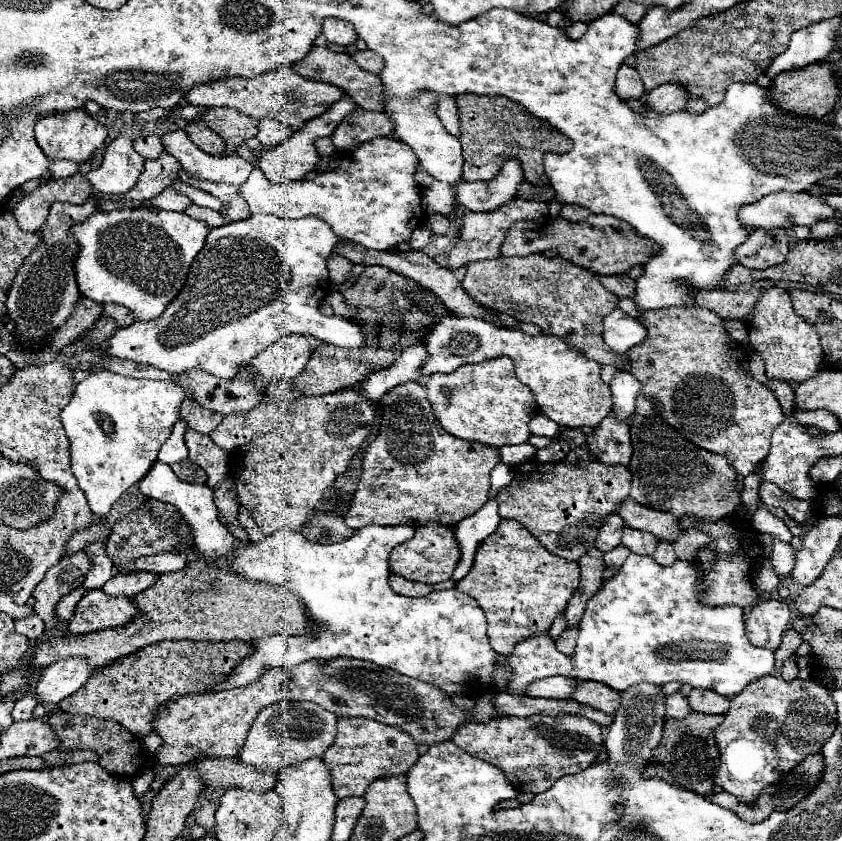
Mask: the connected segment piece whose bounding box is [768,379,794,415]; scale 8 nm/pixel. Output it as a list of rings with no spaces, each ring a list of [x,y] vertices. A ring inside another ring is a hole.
[[[776,379],[768,381],[768,387],[776,393],[776,397],[778,397],[780,405],[782,405],[784,413],[790,415],[790,413],[794,411],[794,409],[792,409],[792,401],[794,401],[794,391],[792,391],[792,387],[790,387],[786,381],[776,381]]]

